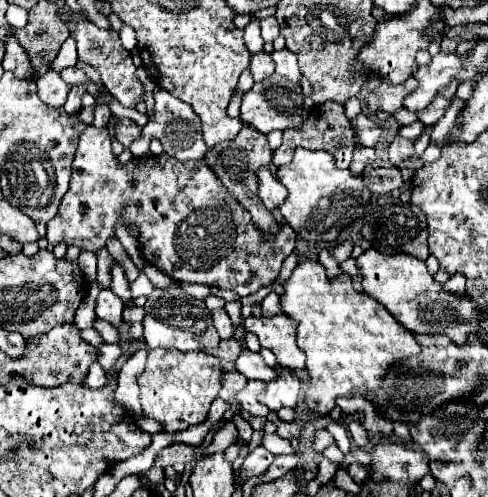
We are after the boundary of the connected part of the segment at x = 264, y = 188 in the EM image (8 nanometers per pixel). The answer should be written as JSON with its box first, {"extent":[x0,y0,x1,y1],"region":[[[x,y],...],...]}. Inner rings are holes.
{"extent":[257,168,287,210],"region":[[[261,168],[257,172],[257,182],[259,182],[259,198],[263,200],[267,210],[275,210],[287,196],[285,186],[281,186],[281,182],[275,180],[269,168]]]}

